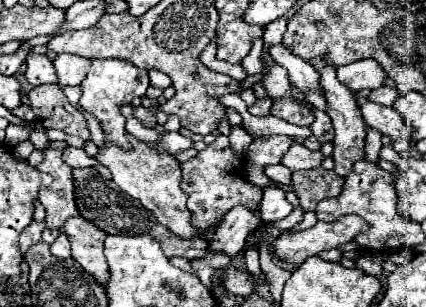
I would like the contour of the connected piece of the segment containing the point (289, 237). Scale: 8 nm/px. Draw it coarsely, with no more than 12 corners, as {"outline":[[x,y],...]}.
{"outline":[[347,214],[309,230],[285,230],[271,242],[279,262],[297,268],[367,228]]}

